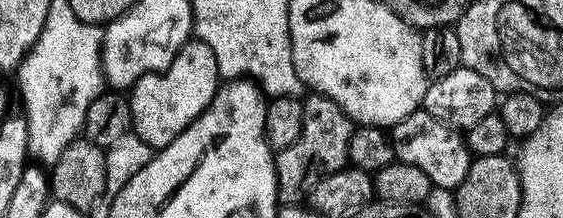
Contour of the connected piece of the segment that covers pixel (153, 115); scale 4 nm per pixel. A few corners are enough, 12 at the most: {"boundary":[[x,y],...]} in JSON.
{"boundary":[[185,45],[130,88],[131,130],[164,149],[210,105],[218,61]]}

